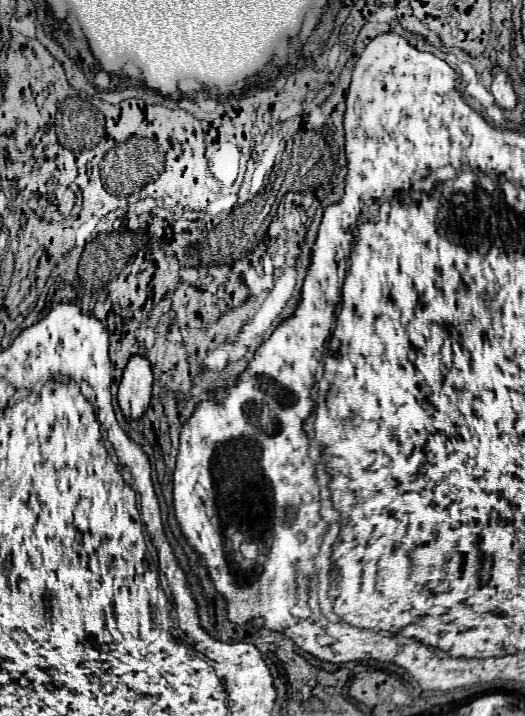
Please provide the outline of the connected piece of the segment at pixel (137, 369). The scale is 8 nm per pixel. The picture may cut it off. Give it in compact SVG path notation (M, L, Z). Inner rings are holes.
M134 355L122 375L120 387L118 387L118 405L128 421L138 421L152 397L152 371L148 359Z

